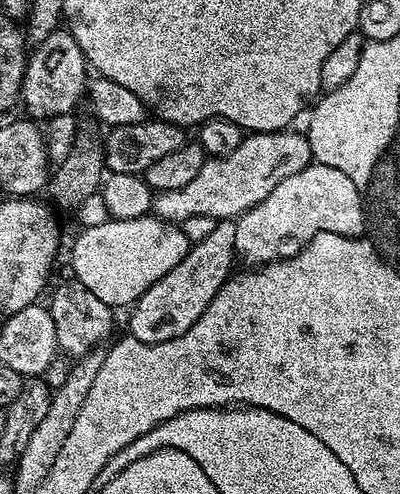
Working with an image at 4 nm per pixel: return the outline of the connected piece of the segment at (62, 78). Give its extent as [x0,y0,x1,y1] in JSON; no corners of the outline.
[19,31,89,121]

